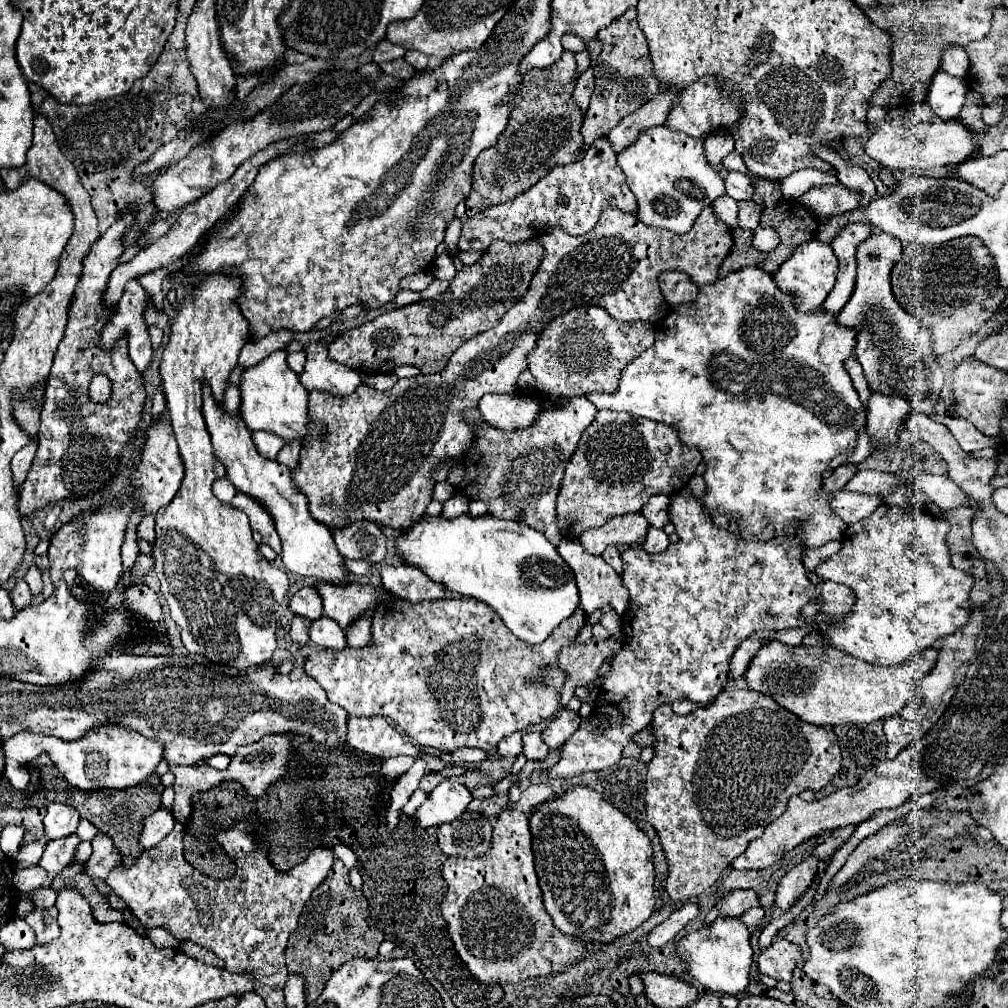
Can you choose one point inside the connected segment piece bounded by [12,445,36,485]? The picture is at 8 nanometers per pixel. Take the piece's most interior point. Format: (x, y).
(23, 459)

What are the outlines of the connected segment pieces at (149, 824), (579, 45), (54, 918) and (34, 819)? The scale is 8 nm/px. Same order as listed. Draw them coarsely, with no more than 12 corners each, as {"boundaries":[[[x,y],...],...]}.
{"boundaries":[[[158,809],[144,823],[140,847],[150,849],[174,827],[172,813]],[[562,37],[562,47],[566,51],[578,53],[586,49],[580,37]],[[34,909],[26,923],[36,931],[38,945],[60,935],[58,911]],[[28,807],[22,811],[22,825],[38,827],[46,809]]]}

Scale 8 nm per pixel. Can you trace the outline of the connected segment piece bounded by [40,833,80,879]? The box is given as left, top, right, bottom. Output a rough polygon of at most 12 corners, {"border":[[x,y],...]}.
{"border":[[70,837],[46,843],[40,867],[54,879],[74,863],[80,839]]}

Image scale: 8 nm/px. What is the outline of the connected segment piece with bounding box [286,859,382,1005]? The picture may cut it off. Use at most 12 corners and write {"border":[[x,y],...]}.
{"border":[[334,859],[286,945],[308,1005],[340,965],[378,957],[368,903]]}

